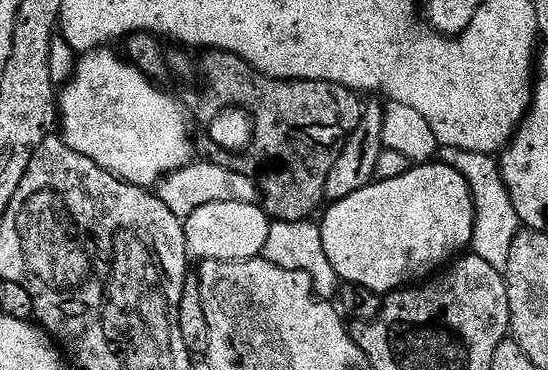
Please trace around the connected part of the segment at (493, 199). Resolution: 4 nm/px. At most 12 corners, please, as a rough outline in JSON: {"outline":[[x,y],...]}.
{"outline":[[442,148],[473,196],[472,256],[504,271],[523,226],[496,156]]}

